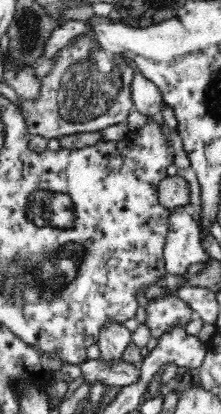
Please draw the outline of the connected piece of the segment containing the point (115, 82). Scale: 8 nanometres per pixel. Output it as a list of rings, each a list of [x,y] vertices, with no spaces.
[[[81,34],[73,37],[49,60],[53,61],[50,72],[41,79],[41,88],[35,100],[21,100],[21,116],[27,125],[29,135],[39,135],[44,139],[58,139],[73,134],[99,132],[105,128],[126,123],[134,109],[132,88],[134,66],[122,54],[110,54],[95,42],[93,37]]]

